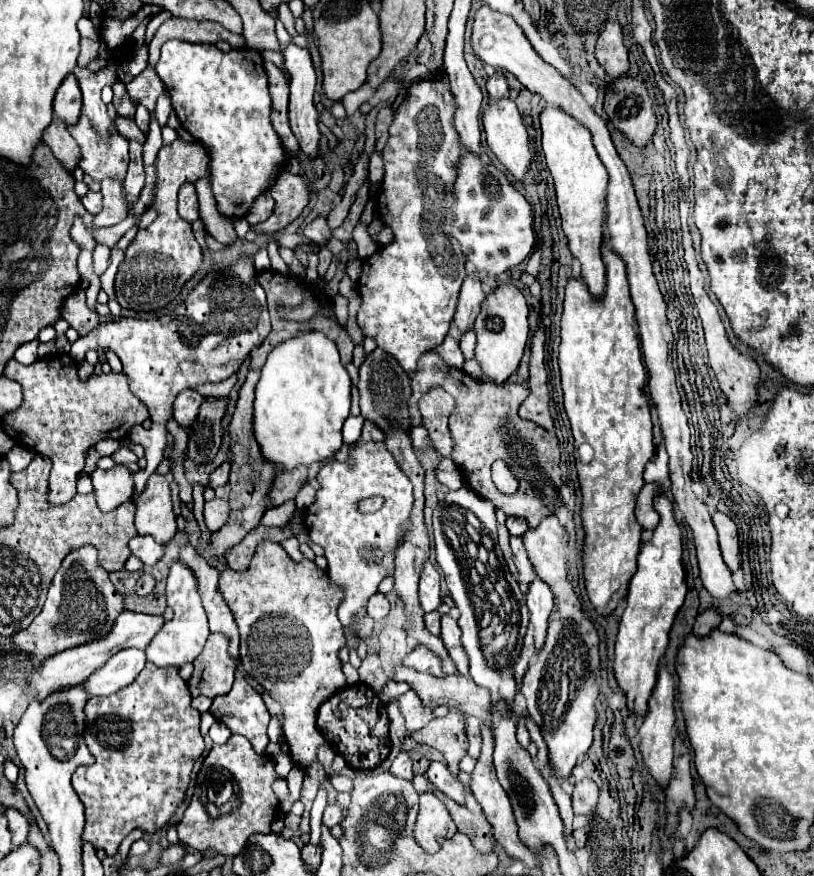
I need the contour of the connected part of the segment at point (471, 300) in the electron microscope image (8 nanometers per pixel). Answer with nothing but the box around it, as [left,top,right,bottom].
[453,278,485,334]

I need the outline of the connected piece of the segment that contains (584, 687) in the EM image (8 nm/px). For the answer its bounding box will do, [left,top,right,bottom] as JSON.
[521,516,601,778]

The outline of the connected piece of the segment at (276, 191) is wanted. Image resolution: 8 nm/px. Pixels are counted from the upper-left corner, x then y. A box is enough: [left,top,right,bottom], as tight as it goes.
[255,170,309,234]

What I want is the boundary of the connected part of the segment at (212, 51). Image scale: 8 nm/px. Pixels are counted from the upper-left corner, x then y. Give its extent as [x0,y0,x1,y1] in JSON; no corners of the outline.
[155,40,287,216]

